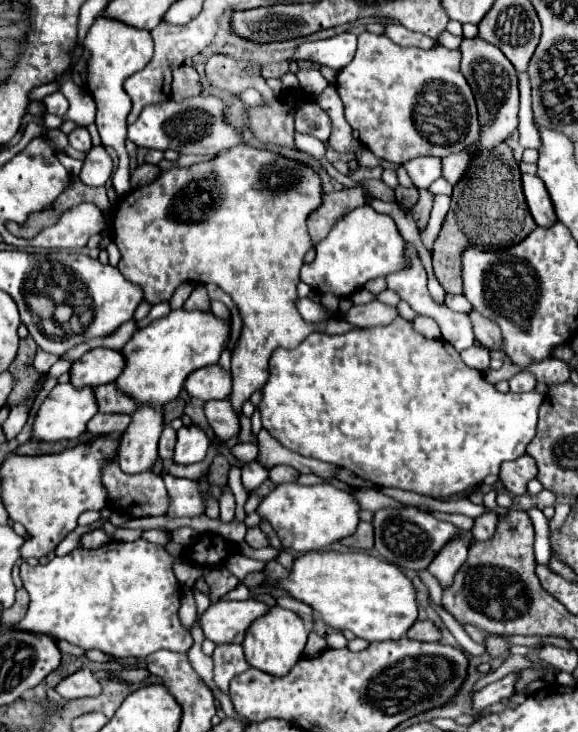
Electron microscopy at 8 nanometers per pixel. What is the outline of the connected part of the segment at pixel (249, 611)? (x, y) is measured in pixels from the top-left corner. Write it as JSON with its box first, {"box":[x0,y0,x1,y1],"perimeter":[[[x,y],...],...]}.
{"box":[201,598,269,644],"perimeter":[[[249,598],[243,602],[215,602],[207,608],[201,616],[201,628],[205,638],[213,640],[215,644],[241,644],[249,626],[263,614],[267,614],[269,606],[261,600]]]}

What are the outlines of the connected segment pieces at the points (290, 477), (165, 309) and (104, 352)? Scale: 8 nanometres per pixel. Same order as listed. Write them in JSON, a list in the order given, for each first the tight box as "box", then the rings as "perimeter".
[{"box":[269,466,299,484],"perimeter":[[[275,466],[273,470],[269,470],[269,478],[275,484],[283,484],[283,482],[293,482],[299,476],[299,472],[295,472],[295,468],[291,466]]]},{"box":[137,302,171,329],"perimeter":[[[163,302],[163,304],[157,304],[157,306],[153,306],[153,308],[151,308],[151,312],[149,312],[144,319],[137,322],[137,326],[139,329],[144,328],[153,322],[155,318],[163,318],[163,316],[167,316],[169,312],[171,312],[171,308],[169,308],[169,304],[167,304],[167,302]]]},{"box":[71,348,123,388],"perimeter":[[[95,348],[85,352],[71,368],[71,384],[77,388],[91,386],[97,388],[101,384],[113,382],[123,372],[123,352],[111,348]]]}]

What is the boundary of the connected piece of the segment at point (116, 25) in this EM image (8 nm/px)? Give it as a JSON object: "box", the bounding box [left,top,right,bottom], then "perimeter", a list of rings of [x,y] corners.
{"box":[85,16,153,198],"perimeter":[[[99,16],[93,26],[87,32],[85,38],[85,48],[91,50],[91,60],[87,68],[87,90],[95,98],[97,104],[97,128],[101,134],[103,146],[111,146],[117,156],[119,156],[119,166],[113,176],[113,188],[119,198],[131,192],[129,184],[129,154],[125,150],[125,140],[127,140],[127,114],[131,110],[131,98],[123,90],[123,82],[145,68],[145,64],[153,56],[153,38],[147,30],[139,30],[133,26],[127,26],[121,20],[111,20],[107,16]]]}

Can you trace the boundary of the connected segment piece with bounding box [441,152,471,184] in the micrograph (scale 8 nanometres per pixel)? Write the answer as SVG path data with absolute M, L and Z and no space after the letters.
M461 152L459 156L447 156L443 158L443 176L455 184L455 180L459 180L459 172L463 172L463 164L467 164L467 156L471 156L471 152Z

